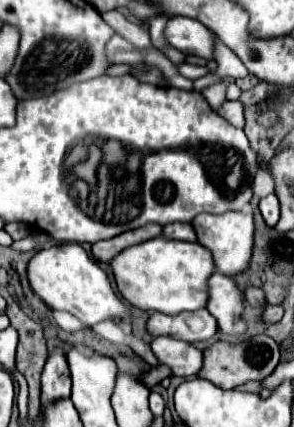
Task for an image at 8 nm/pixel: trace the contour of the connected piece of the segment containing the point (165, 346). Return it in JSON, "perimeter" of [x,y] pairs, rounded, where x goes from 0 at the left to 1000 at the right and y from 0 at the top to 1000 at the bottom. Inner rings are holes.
{"perimeter":[[[537,787],[517,796],[510,815],[531,829],[537,848],[571,857],[592,881],[639,885],[687,862],[687,824],[639,801],[578,787]]]}

